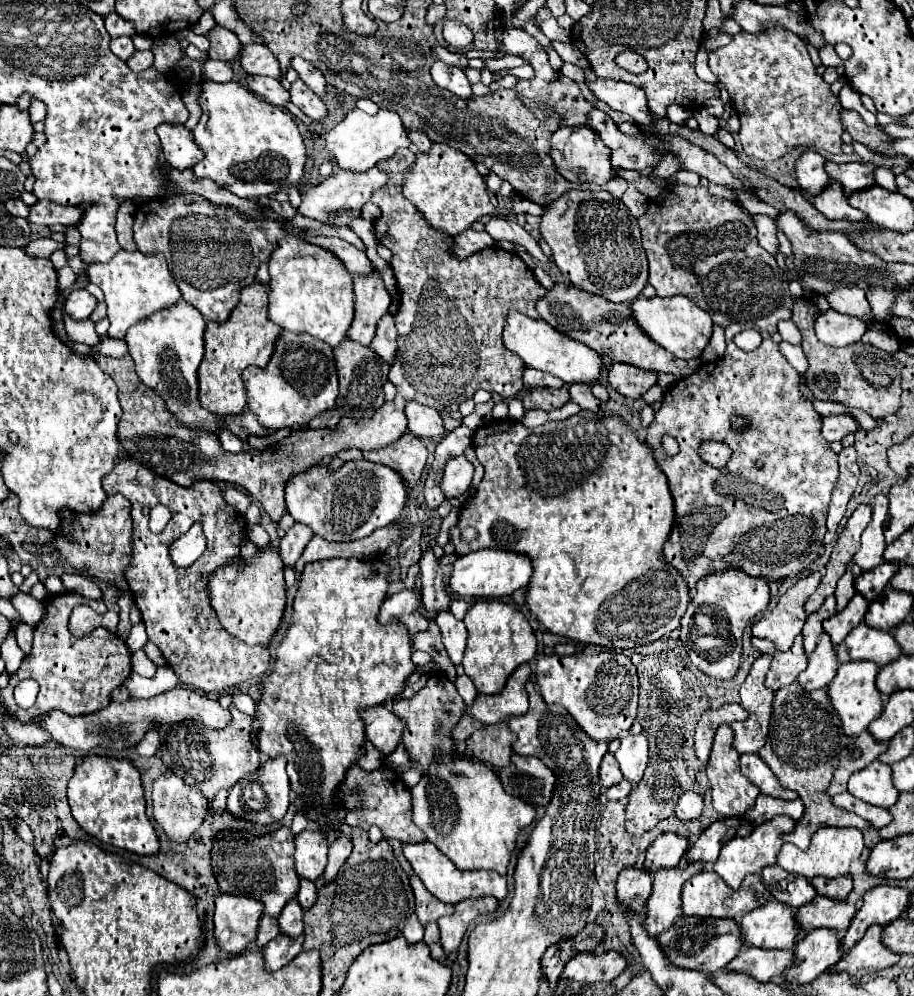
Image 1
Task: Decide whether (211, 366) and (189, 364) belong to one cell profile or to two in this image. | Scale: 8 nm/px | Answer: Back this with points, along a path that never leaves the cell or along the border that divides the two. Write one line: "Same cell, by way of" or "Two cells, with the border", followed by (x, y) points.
Two cells, with the border (207, 322), (204, 333), (205, 355), (198, 371), (199, 400), (207, 410), (215, 414), (228, 416), (240, 414), (242, 411), (247, 410)

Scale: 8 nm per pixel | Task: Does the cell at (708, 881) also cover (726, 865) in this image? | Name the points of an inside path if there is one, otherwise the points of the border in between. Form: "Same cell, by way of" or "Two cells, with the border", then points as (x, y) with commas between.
Two cells, with the border (710, 868), (725, 881), (729, 888), (735, 890), (739, 890), (742, 887), (743, 880), (748, 875), (759, 874)

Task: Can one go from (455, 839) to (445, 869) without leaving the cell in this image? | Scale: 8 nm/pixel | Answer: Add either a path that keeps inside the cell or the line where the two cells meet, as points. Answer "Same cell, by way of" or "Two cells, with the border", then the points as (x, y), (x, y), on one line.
Two cells, with the border (427, 841), (435, 844), (459, 870), (495, 871), (501, 876), (506, 876)

